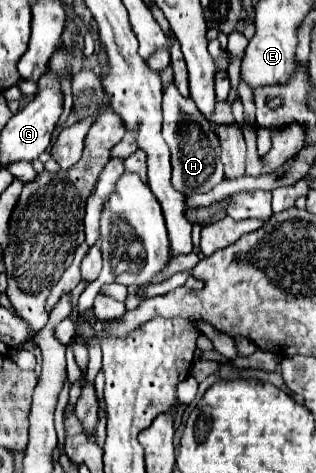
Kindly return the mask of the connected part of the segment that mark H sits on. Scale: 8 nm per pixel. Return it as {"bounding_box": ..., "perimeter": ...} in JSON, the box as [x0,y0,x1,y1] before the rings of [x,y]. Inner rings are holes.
{"bounding_box":[163,84,225,194],"perimeter":[[[173,84],[167,86],[163,94],[163,138],[171,148],[171,164],[173,164],[173,184],[183,194],[203,194],[213,190],[225,176],[223,176],[223,162],[221,162],[221,144],[215,134],[211,122],[195,108],[191,98],[179,94]]]}

